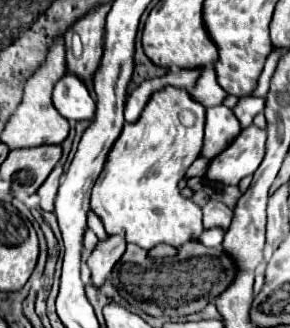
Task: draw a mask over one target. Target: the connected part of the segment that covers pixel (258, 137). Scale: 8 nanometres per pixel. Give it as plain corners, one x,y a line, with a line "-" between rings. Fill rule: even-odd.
257,126
241,130
229,148
211,160
205,178
211,182
237,186
241,178
253,174
259,168
265,154
265,140
267,132

